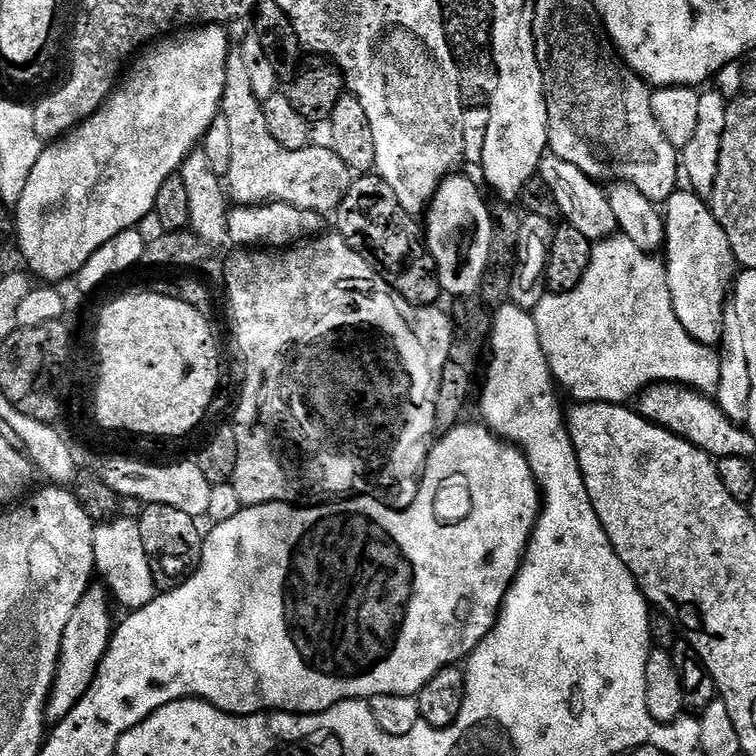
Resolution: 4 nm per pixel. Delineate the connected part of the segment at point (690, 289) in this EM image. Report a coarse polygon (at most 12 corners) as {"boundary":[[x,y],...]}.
{"boundary":[[677,190],[662,208],[674,310],[719,345],[732,247],[711,207]]}

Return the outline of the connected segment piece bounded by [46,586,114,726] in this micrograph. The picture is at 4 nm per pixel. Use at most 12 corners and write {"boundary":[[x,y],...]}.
{"boundary":[[89,587],[62,634],[46,720],[59,724],[90,690],[114,619]]}

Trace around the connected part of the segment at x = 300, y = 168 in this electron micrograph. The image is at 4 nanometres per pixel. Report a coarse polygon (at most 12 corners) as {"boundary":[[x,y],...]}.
{"boundary":[[226,58],[226,192],[335,213],[353,173],[331,147],[288,150],[246,61]]}

